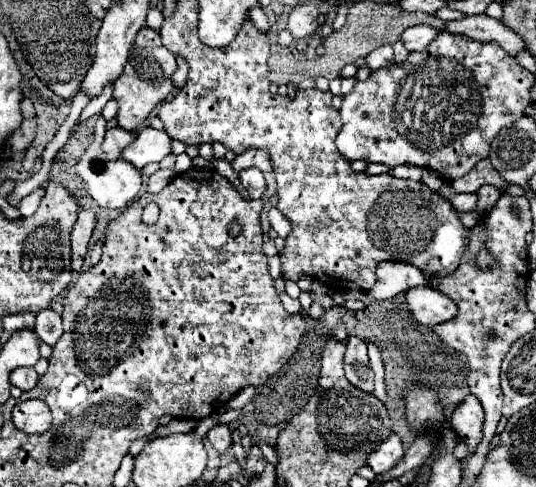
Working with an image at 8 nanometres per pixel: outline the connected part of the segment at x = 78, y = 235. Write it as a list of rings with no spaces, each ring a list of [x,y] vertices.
[[[85,209],[79,211],[79,219],[77,219],[77,223],[71,231],[71,249],[73,249],[71,267],[73,269],[81,269],[81,265],[83,265],[83,259],[87,255],[87,245],[89,245],[91,233],[95,229],[95,223],[97,223],[97,217],[95,217],[93,211],[85,211]]]

